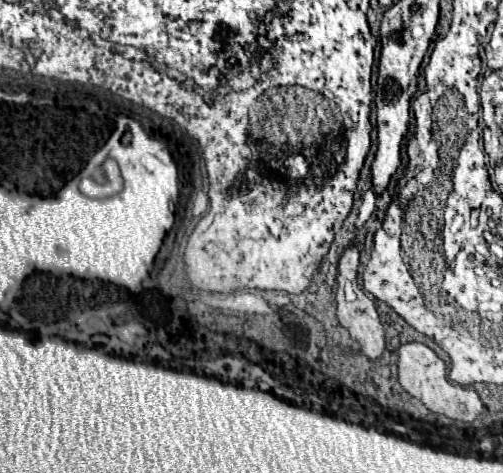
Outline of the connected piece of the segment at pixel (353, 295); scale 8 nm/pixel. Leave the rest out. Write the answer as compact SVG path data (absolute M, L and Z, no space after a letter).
M353 243L345 249L339 259L339 275L337 275L337 319L349 331L349 335L361 345L363 353L369 359L379 359L385 349L385 333L375 309L375 303L361 291L357 283L357 267L359 267L359 243Z

